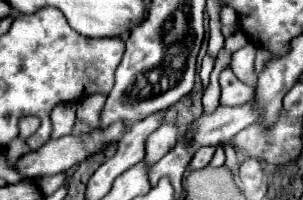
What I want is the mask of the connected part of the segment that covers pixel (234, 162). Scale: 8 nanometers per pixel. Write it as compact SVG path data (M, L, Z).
M220 142L224 144L224 152L226 152L226 166L236 174L236 168L238 168L238 156L236 156L236 150L232 148L230 142Z

